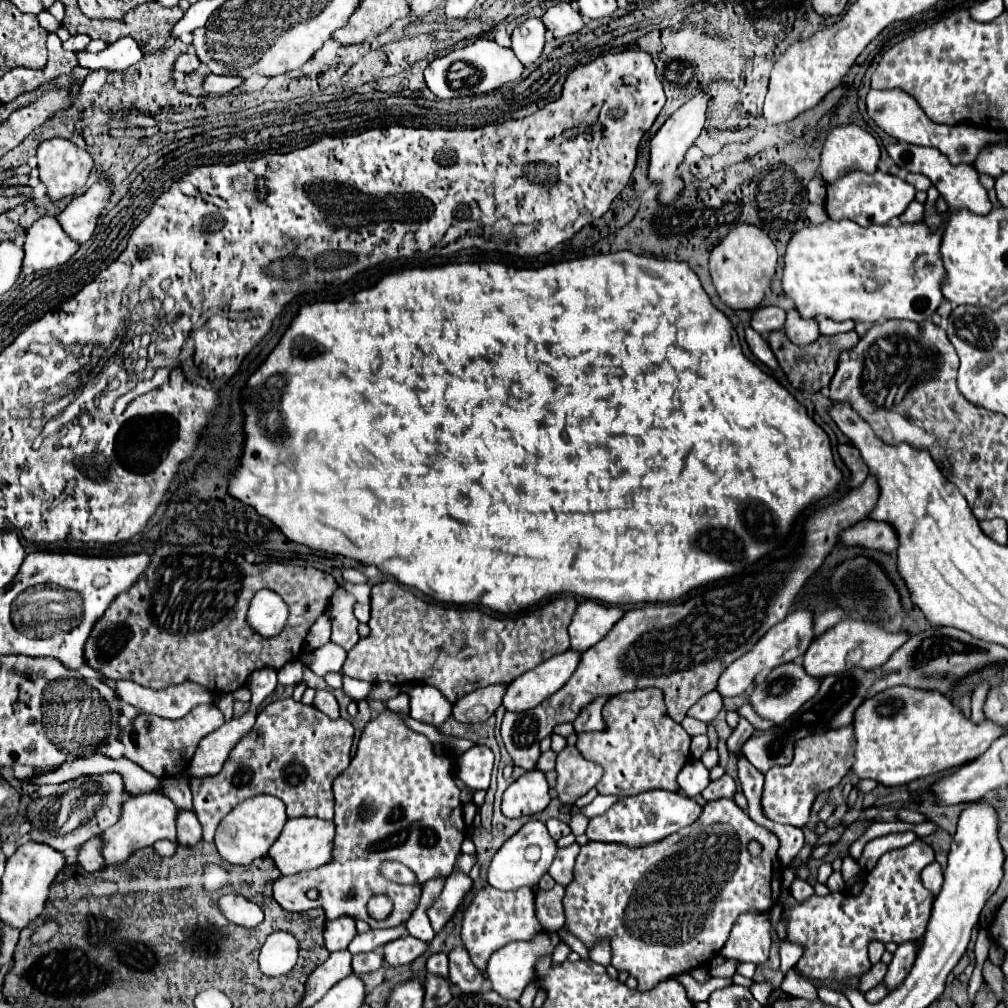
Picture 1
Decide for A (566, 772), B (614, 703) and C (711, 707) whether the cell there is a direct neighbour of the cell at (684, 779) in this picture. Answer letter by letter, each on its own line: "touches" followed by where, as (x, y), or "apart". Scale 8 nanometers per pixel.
A: apart
B: touches (679, 772)
C: apart

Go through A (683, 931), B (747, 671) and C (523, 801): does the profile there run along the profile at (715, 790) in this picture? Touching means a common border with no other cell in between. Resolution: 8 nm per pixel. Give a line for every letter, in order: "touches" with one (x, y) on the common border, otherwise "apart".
A: touches (721, 798)
B: apart
C: apart

